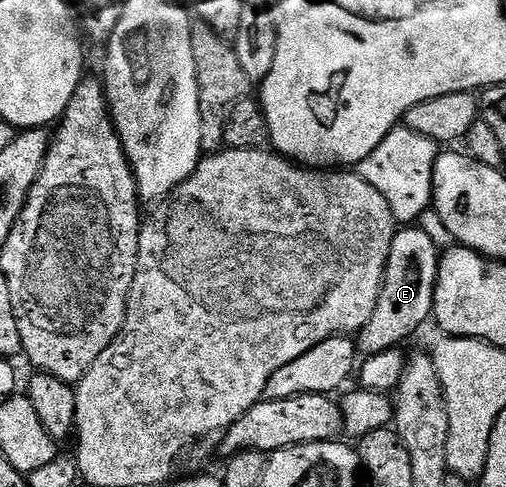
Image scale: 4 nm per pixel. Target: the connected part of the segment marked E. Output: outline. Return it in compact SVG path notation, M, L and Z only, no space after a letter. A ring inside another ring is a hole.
M409 225L393 236L375 313L355 339L357 350L362 356L378 355L400 348L404 339L411 338L425 322L430 322L439 250L437 251L436 241L419 228L417 225Z

